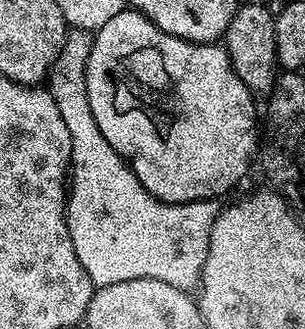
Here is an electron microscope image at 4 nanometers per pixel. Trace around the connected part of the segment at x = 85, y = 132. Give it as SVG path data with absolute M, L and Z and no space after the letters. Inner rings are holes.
M72 28L58 58L52 63L46 81L47 91L52 93L58 105L58 114L62 114L66 130L70 130L72 163L70 179L66 184L66 215L70 238L74 242L74 254L78 254L82 270L90 274L96 288L131 279L154 278L180 290L195 289L200 283L202 266L210 246L210 234L214 230L221 205L216 200L195 200L185 204L167 204L155 200L142 186L142 182L138 182L134 170L122 159L118 150L114 150L114 146L102 138L102 130L98 130L98 122L94 122L94 110L90 110L90 98L86 94L86 66L92 49L92 37L93 33L83 28Z

